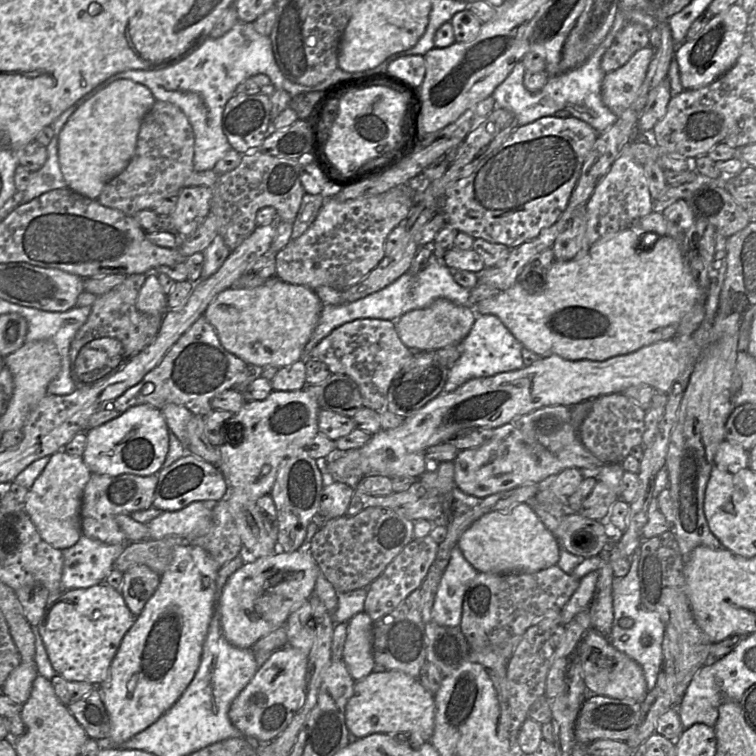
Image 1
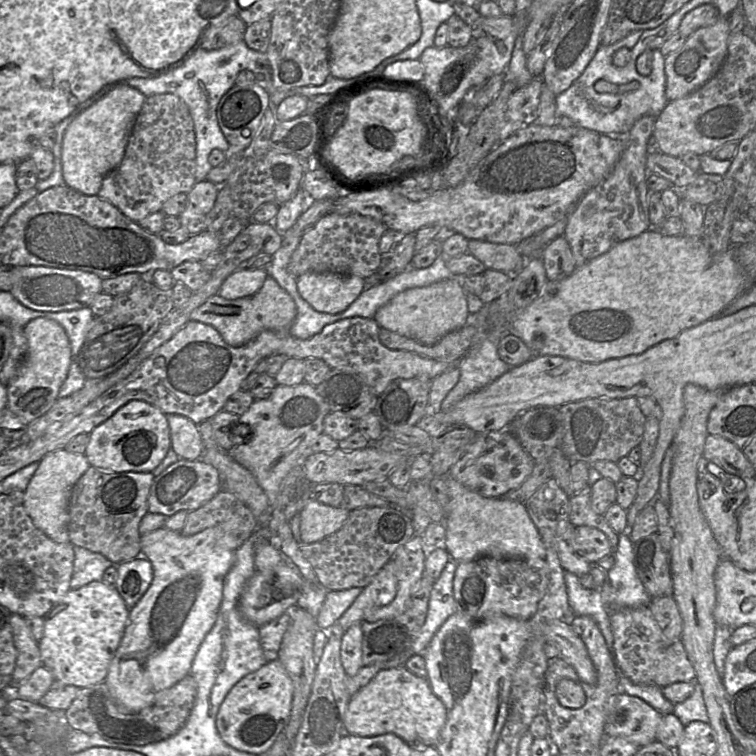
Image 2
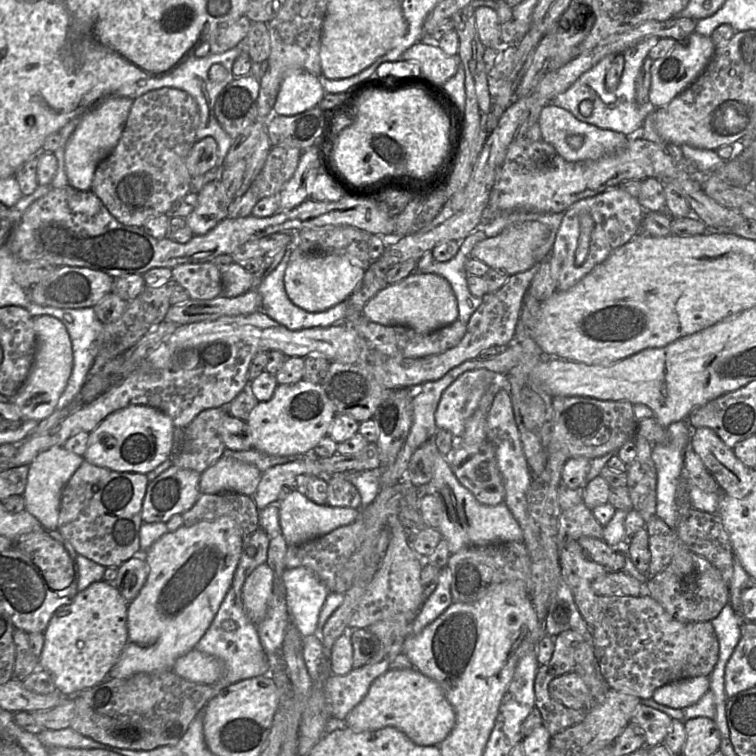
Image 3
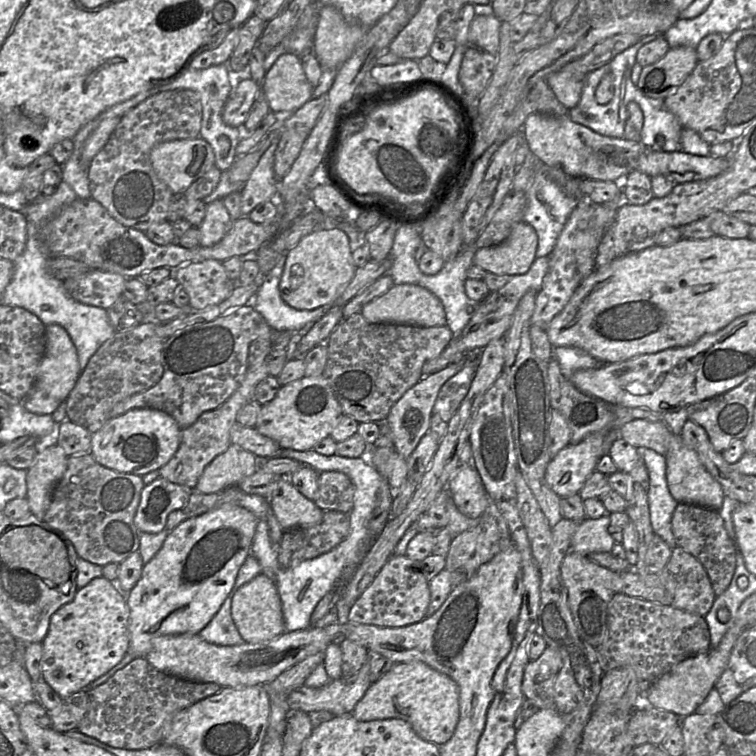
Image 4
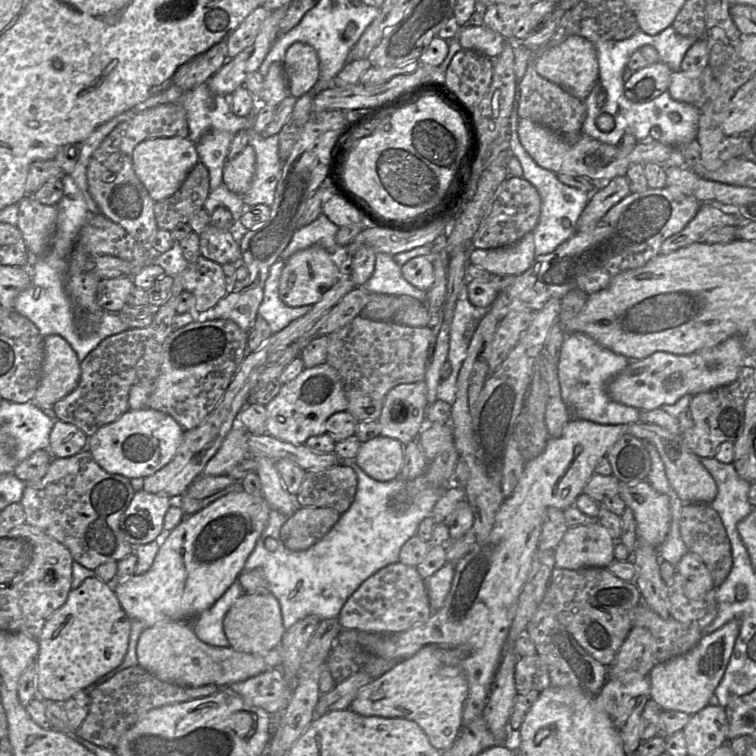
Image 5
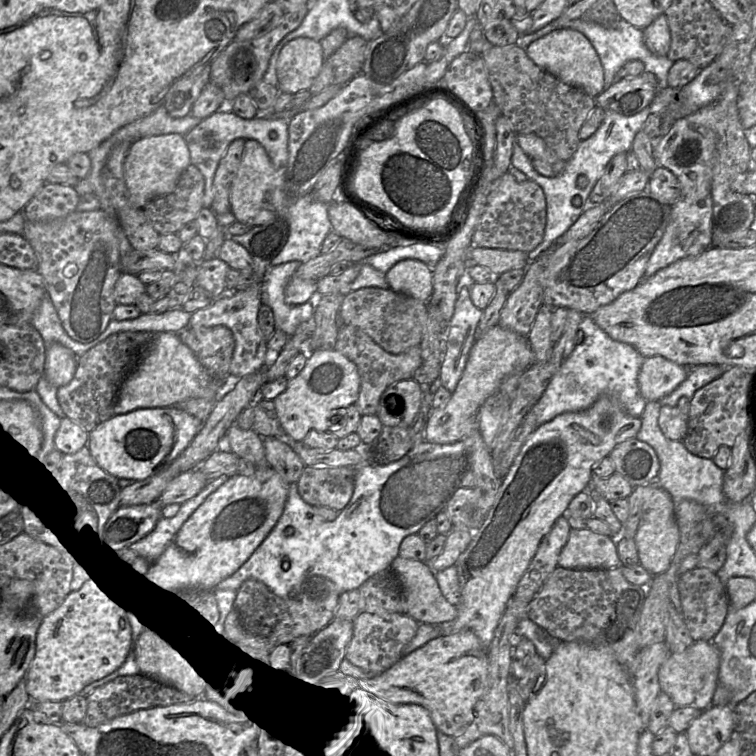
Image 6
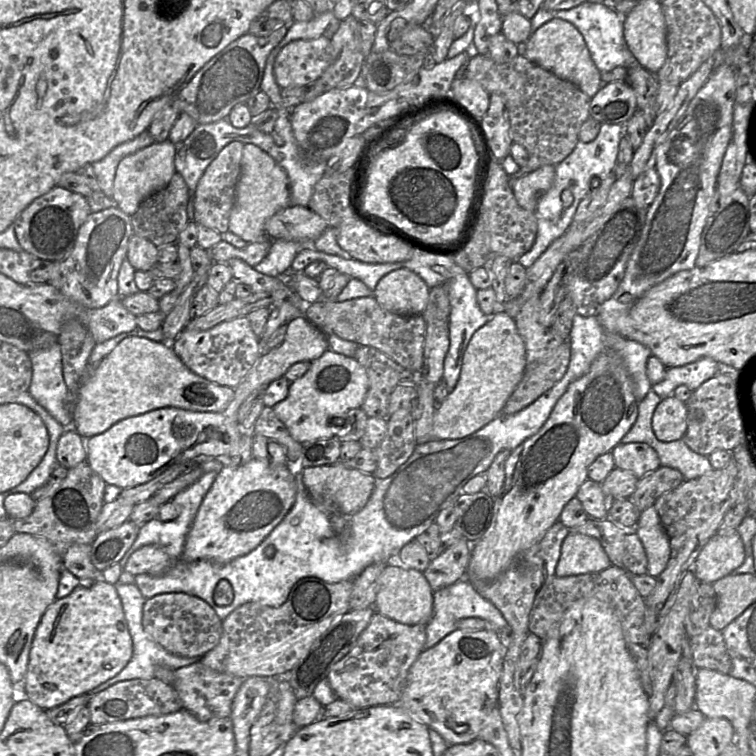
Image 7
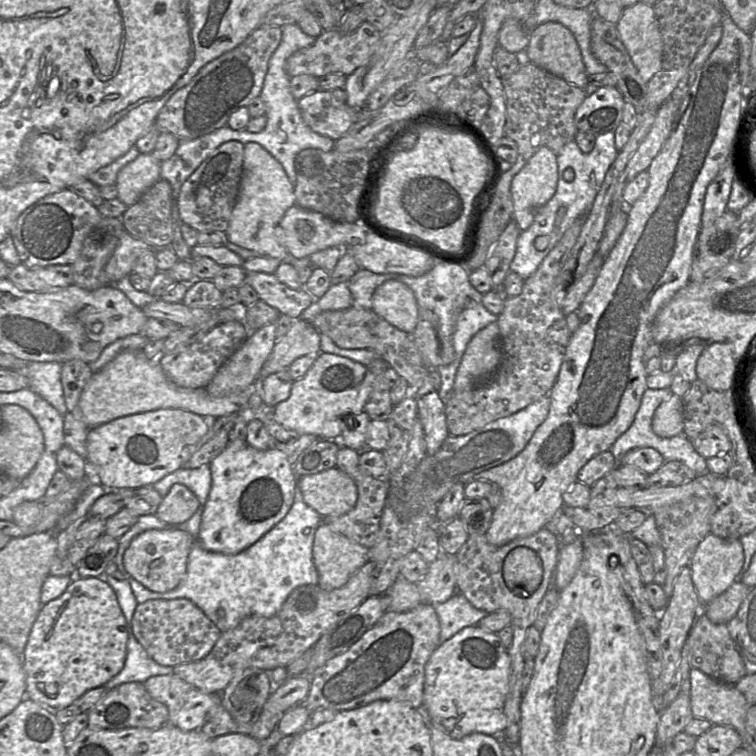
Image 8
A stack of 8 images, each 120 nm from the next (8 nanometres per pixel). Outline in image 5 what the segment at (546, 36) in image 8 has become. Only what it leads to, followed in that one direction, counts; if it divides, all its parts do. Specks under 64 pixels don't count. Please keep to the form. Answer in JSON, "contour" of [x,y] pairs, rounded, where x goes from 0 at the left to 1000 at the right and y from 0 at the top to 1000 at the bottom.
{"contour":[[[754,48],[733,62],[710,70],[706,77],[710,95],[739,112],[757,127],[774,132],[792,106],[791,69],[787,60],[769,48]]]}

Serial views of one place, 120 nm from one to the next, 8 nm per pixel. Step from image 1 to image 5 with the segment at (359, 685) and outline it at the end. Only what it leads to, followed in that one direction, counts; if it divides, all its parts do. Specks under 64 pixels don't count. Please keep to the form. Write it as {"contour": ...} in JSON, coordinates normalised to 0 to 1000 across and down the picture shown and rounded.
{"contour":[[[560,857],[478,910],[462,937],[479,947],[544,952],[561,967],[575,991],[587,993],[611,967],[618,922],[619,901],[614,890],[581,873],[570,857]]]}

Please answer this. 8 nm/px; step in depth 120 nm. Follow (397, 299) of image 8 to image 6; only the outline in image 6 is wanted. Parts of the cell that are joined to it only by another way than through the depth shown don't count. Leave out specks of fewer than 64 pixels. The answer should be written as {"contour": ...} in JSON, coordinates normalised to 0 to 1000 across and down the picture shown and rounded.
{"contour":[[[550,343],[525,347],[511,361],[513,381],[517,384],[566,399],[573,389],[573,354]]]}

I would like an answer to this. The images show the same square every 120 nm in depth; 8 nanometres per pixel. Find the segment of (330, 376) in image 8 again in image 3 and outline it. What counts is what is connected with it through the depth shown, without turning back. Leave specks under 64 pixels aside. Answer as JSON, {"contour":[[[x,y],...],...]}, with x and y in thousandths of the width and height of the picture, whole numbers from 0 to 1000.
{"contour":[[[399,501],[390,508],[368,508],[358,528],[341,532],[324,558],[332,567],[335,594],[364,603],[397,603],[413,599],[444,549],[425,507]]]}

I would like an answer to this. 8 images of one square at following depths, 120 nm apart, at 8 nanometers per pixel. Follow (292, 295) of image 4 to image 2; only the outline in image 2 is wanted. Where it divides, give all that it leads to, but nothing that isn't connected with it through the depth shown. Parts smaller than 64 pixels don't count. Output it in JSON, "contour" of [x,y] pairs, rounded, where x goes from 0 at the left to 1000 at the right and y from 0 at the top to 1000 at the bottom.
{"contour":[[[440,360],[405,361],[392,368],[393,384],[415,410],[446,415],[458,410],[483,382],[483,369]]]}

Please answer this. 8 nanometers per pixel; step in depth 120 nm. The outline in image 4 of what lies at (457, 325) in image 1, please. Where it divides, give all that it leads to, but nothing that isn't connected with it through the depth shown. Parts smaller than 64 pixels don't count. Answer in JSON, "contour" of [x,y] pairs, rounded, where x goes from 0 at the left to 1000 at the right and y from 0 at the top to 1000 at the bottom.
{"contour":[[[521,376],[512,386],[481,403],[476,415],[496,429],[540,429],[554,433],[590,430],[590,417],[582,396],[566,382],[549,376]]]}

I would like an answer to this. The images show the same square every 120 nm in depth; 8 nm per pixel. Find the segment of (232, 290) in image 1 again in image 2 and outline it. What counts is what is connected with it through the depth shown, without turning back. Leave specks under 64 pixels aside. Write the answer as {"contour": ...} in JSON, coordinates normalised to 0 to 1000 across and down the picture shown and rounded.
{"contour":[[[354,365],[336,390],[310,397],[298,396],[288,389],[278,393],[270,402],[254,411],[251,423],[279,430],[300,455],[316,459],[349,437],[382,439],[392,415],[393,407],[388,394],[362,368]]]}

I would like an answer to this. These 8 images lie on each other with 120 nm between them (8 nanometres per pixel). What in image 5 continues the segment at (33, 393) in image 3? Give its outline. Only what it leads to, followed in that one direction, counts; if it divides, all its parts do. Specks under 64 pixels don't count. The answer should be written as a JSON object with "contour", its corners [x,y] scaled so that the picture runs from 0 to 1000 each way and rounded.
{"contour":[[[78,443],[58,448],[58,479],[46,524],[40,530],[53,541],[70,536],[103,509],[107,479],[93,455]]]}

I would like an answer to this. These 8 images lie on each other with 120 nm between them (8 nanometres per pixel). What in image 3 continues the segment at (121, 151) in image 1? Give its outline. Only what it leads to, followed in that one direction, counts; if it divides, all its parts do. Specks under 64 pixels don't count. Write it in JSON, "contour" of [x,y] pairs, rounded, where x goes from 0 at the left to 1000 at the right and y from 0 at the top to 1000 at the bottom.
{"contour":[[[144,130],[127,135],[119,147],[110,149],[86,196],[86,226],[93,247],[119,251],[130,218],[147,204],[160,183],[175,138],[172,130]]]}

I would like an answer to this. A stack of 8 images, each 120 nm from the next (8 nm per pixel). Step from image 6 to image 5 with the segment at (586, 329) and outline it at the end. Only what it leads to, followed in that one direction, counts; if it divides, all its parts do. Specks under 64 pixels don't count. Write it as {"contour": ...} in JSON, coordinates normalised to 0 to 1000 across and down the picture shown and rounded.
{"contour":[[[750,442],[741,463],[737,488],[742,525],[757,553],[806,562],[847,558],[847,542],[813,532],[803,521],[806,505],[832,480],[829,472],[798,459],[776,442]]]}

